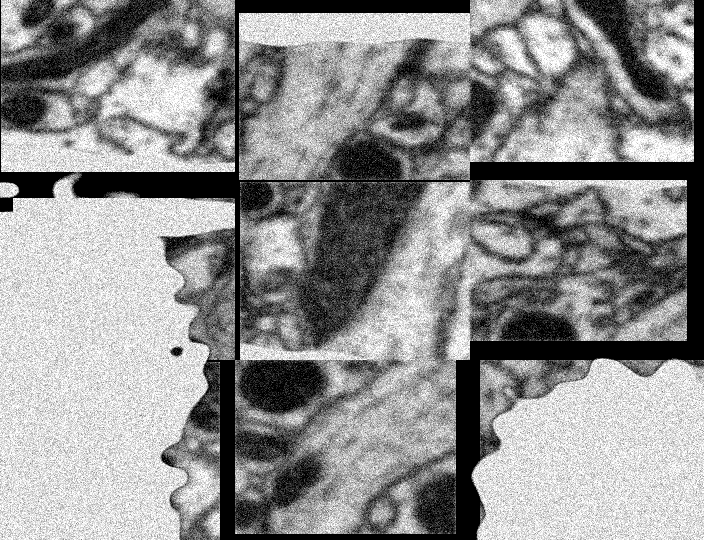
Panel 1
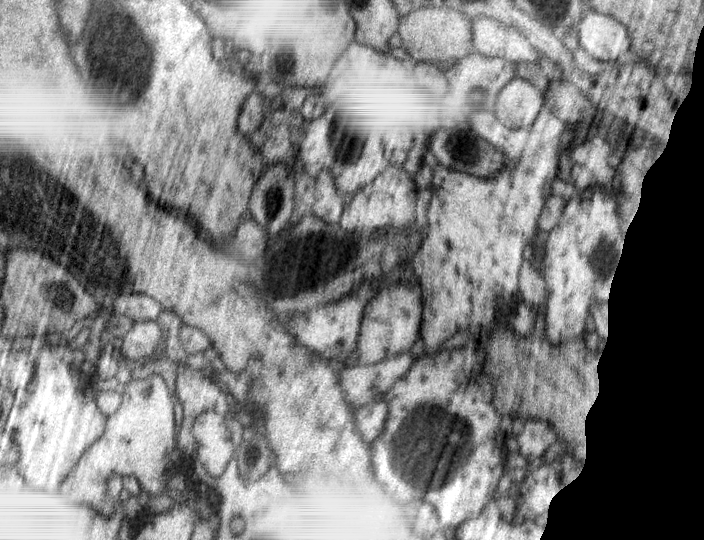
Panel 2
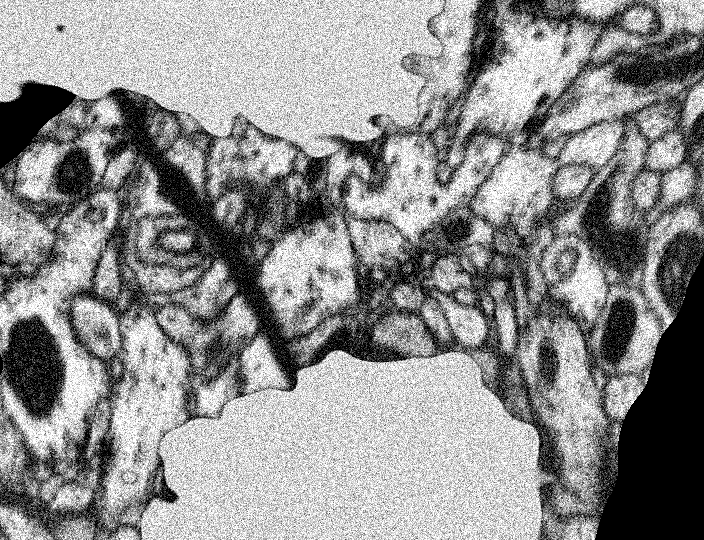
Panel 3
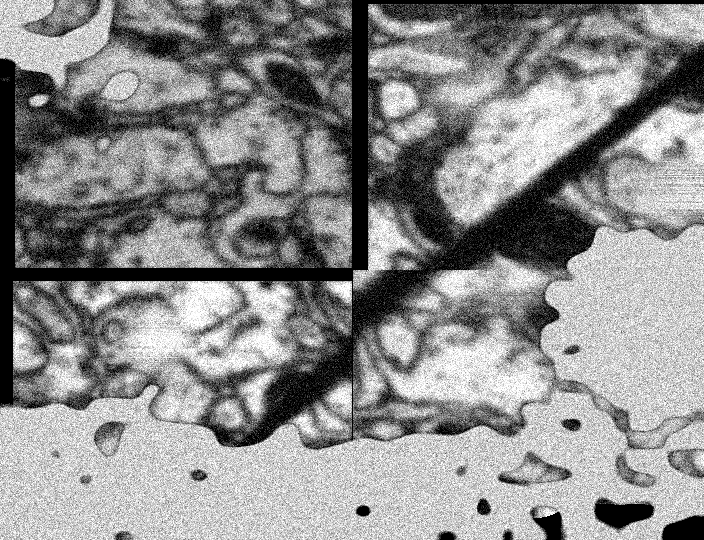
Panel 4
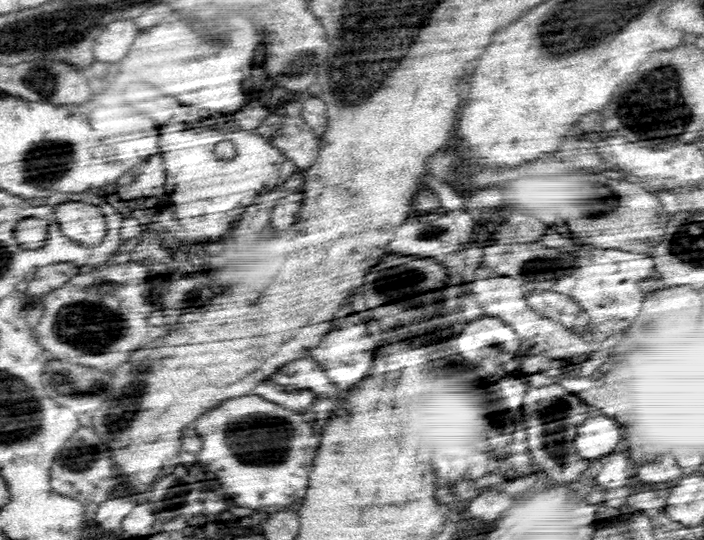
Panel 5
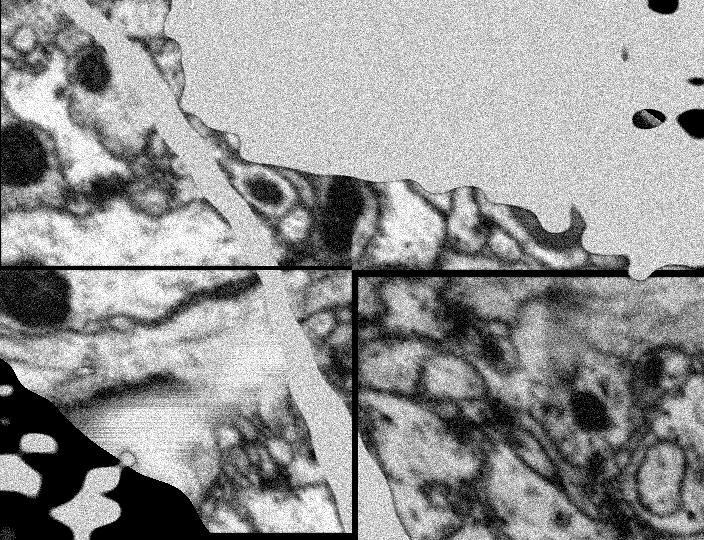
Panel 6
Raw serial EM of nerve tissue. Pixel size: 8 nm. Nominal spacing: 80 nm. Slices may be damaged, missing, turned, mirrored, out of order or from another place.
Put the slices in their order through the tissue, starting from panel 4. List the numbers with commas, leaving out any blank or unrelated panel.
4, 3, 6, 2, 1, 5

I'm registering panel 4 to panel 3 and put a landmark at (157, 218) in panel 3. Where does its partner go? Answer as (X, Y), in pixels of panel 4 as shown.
(315, 410)

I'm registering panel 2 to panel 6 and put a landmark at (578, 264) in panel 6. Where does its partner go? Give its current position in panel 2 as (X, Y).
(396, 495)

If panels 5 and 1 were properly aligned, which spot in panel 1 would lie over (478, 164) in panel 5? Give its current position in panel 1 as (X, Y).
(454, 51)

